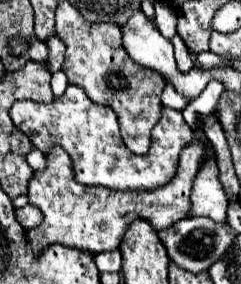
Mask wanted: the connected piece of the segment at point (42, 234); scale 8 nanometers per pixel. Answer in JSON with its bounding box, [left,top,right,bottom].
[26,140,206,256]

